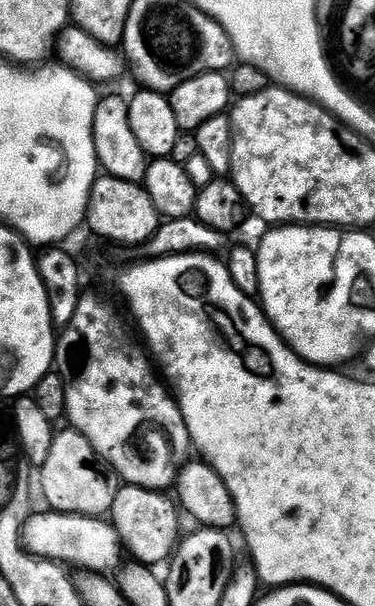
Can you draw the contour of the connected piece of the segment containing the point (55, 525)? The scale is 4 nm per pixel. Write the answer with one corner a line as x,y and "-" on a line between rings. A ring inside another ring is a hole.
48,510
46,514
32,514
31,520
23,528
23,541
32,555
68,568
80,567
78,570
83,573
115,573
120,570
123,555
125,559
125,548
110,521
103,517
66,515
53,510

